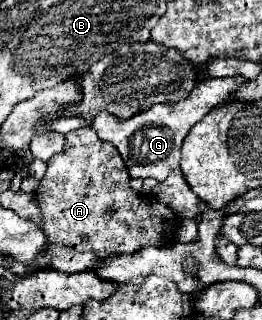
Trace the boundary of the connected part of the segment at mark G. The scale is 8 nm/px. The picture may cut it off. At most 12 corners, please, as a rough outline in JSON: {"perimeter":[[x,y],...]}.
{"perimeter":[[242,76],[206,78],[178,104],[128,120],[100,112],[130,178],[164,180],[192,126],[226,104]]}

